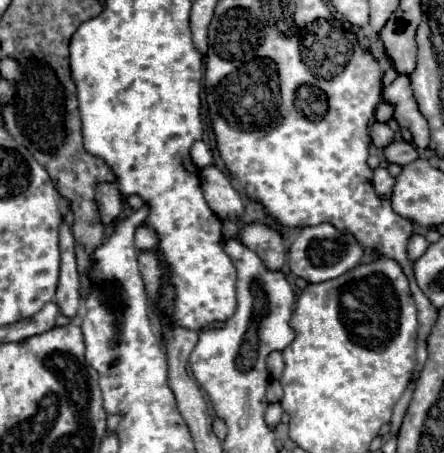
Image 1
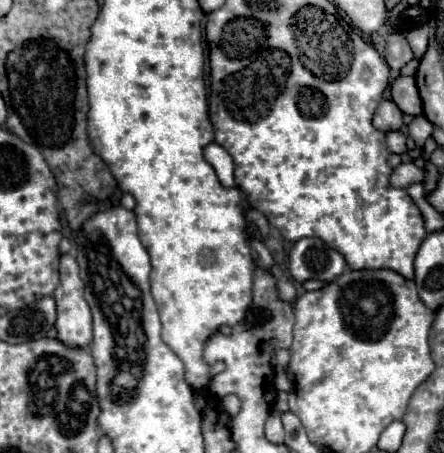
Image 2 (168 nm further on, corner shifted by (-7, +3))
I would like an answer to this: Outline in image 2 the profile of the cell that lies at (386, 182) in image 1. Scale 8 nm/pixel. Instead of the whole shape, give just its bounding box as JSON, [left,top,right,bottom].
[391,162,425,188]

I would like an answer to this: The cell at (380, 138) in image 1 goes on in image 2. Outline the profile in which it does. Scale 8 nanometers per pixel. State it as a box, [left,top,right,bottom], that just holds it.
[373,100,403,132]

